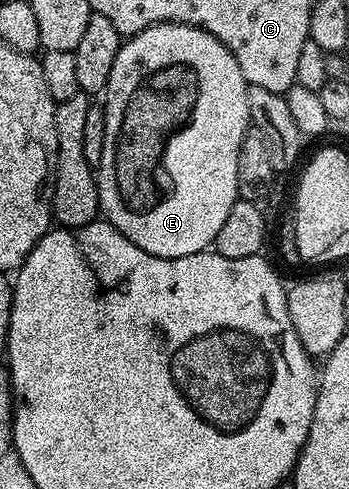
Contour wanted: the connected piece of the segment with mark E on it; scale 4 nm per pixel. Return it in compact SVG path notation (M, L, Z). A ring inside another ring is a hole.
M153 23L148 29L129 36L123 42L122 48L116 53L116 61L112 61L112 73L108 77L108 85L104 92L104 110L106 124L104 125L104 153L96 168L98 181L98 206L105 222L111 223L132 245L144 249L144 253L152 253L156 257L175 259L188 257L207 250L214 242L214 233L219 231L232 213L232 205L238 200L236 185L236 157L240 149L240 141L246 136L251 126L248 113L248 84L244 73L240 73L240 65L236 65L236 57L228 53L228 49L212 33L199 27L183 23Z

